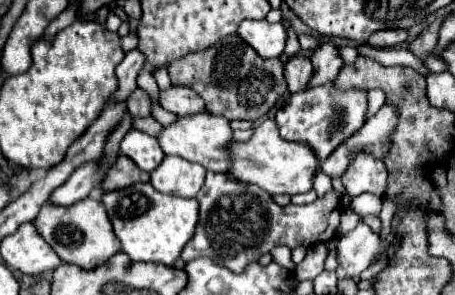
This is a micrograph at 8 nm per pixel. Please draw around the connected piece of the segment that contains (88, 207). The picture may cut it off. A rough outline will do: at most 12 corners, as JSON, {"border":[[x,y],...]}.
{"border":[[46,202],[32,224],[62,262],[92,270],[120,250],[102,202]]}

